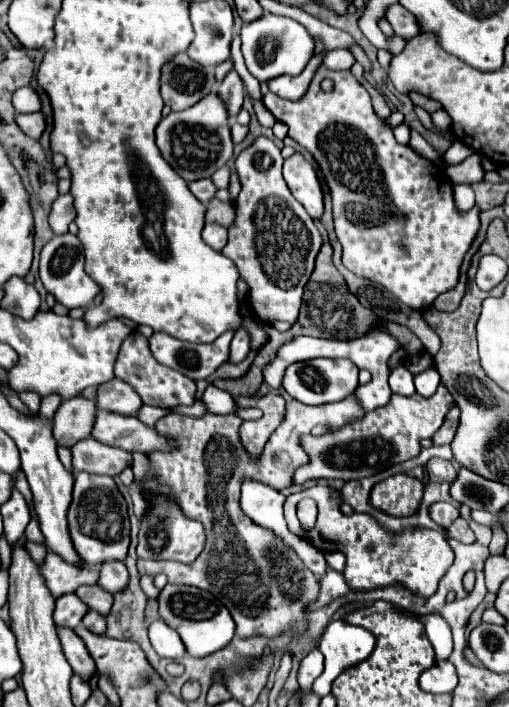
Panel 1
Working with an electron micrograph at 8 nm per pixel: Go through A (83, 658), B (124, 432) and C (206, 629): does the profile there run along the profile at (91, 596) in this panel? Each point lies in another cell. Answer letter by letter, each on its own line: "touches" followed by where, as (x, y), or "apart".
A: apart
B: apart
C: apart

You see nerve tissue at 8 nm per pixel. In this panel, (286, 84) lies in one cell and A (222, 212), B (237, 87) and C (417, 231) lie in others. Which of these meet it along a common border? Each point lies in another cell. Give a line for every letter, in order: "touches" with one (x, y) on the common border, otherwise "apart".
A: apart
B: apart
C: touches (303, 94)

